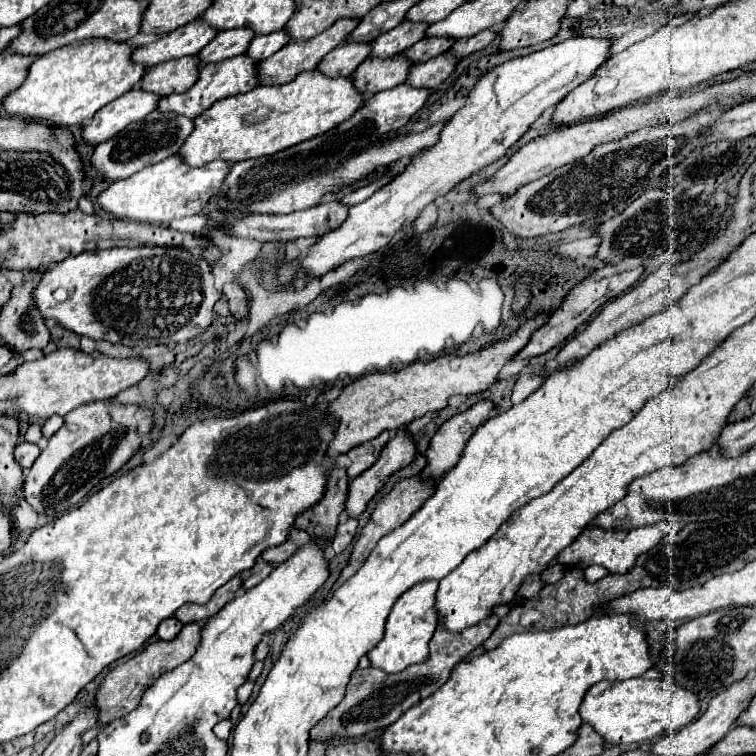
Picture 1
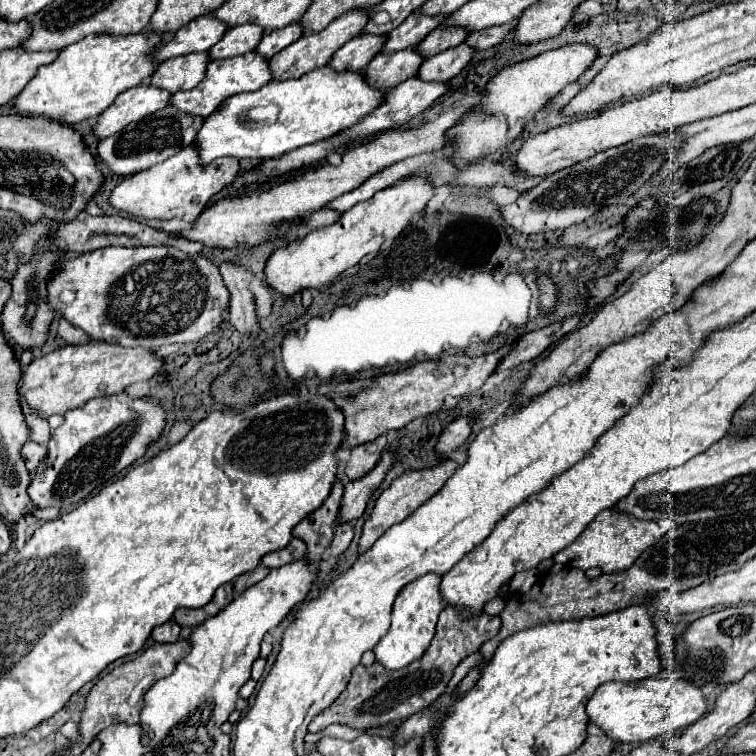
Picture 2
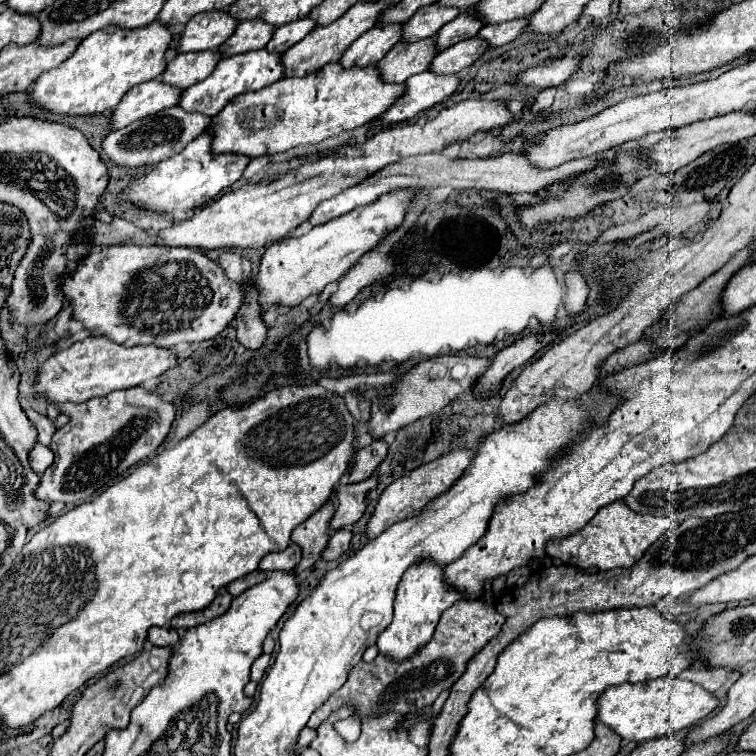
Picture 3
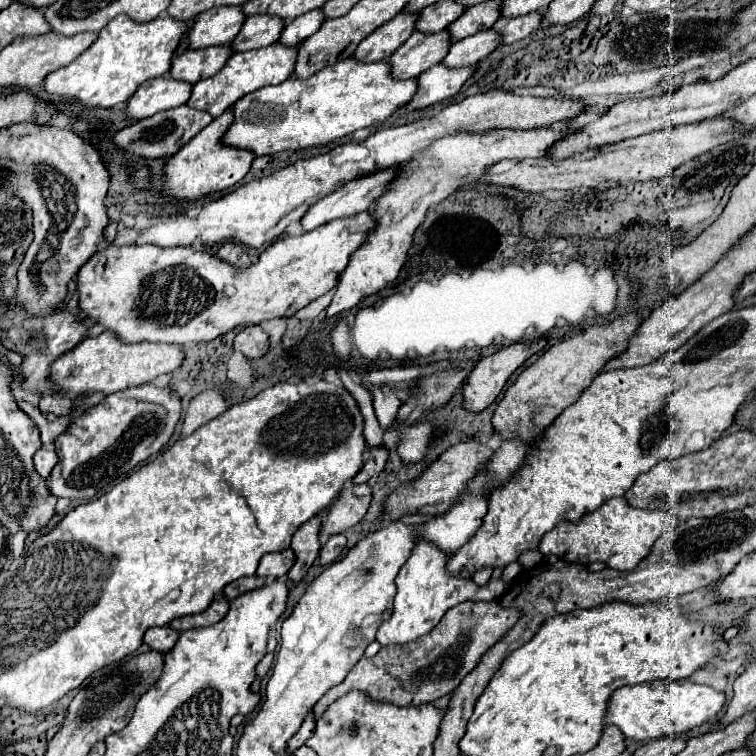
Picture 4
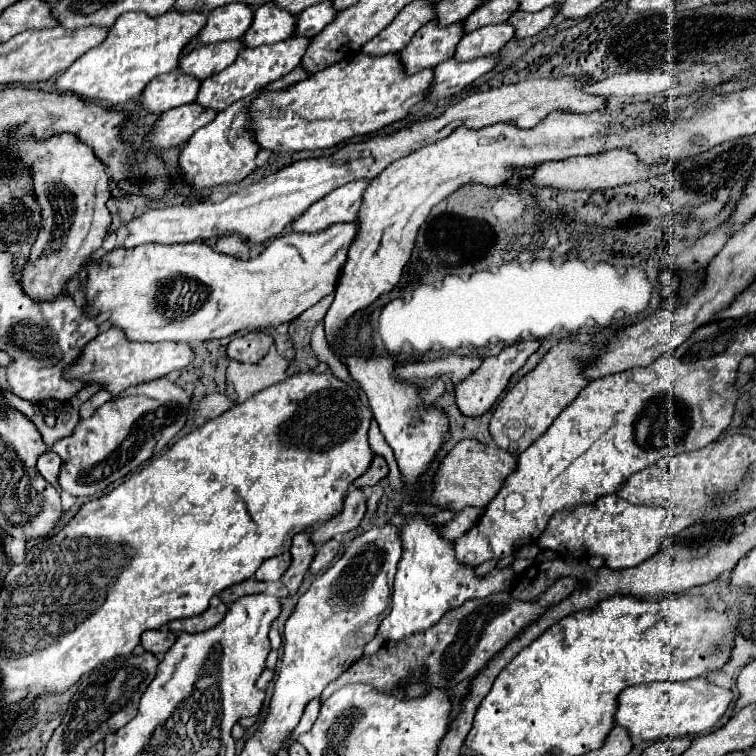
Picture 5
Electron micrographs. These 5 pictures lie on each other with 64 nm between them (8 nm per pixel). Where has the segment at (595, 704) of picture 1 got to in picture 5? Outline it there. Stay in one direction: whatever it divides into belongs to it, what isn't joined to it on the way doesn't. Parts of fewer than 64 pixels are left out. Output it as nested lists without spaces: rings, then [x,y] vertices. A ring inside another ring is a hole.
[[[702,678],[678,682],[655,681],[650,684],[630,686],[624,692],[620,692],[614,720],[618,726],[626,728],[632,738],[652,742],[674,736],[700,734],[712,728],[726,712],[730,702],[732,702],[730,690],[718,688]]]

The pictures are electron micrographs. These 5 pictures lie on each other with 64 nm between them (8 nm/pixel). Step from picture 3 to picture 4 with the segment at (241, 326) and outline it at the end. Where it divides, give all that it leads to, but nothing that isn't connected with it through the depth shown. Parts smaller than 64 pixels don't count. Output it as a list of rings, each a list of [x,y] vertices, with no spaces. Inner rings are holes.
[[[260,324],[244,326],[234,338],[234,350],[242,352],[248,358],[264,356],[268,350],[268,334],[262,330]]]

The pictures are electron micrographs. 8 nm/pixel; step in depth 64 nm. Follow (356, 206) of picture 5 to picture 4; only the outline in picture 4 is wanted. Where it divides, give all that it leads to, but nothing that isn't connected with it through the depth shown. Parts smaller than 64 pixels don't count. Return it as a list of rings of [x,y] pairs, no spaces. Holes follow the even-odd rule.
[[[384,168],[376,172],[376,176],[364,176],[344,184],[306,212],[302,218],[304,230],[310,232],[330,220],[346,218],[372,208],[372,200],[384,192],[384,184],[388,184],[388,180],[392,180],[392,168]]]

